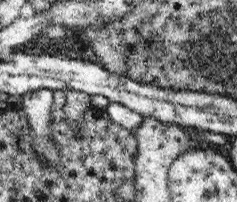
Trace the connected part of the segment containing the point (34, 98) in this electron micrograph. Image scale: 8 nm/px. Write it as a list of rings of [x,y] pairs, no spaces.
[[[37,89],[23,95],[22,107],[27,112],[29,121],[36,127],[41,137],[50,135],[50,111],[53,102],[53,90]]]

